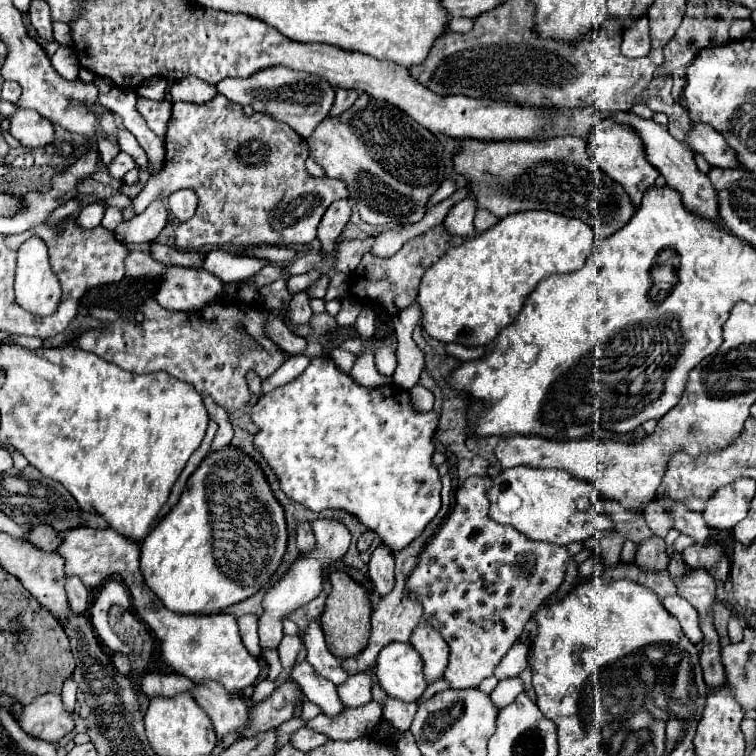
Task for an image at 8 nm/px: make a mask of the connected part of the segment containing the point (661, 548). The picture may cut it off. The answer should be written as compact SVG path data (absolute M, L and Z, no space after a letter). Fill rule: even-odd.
M653 535L651 539L645 539L645 541L637 547L635 563L637 563L641 569L649 569L649 571L667 569L669 557L667 557L665 541L659 539L657 535Z

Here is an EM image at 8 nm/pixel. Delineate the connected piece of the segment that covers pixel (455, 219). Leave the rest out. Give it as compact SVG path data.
M463 199L459 203L455 203L449 213L445 215L443 219L443 229L449 233L449 235L461 235L461 237L467 237L467 235L475 235L475 229L473 229L473 217L475 217L475 201L473 199Z

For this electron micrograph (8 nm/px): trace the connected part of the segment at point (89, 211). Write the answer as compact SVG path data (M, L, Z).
M99 201L99 203L89 203L87 207L83 207L83 211L79 213L77 217L77 225L83 227L83 229L93 229L101 223L103 219L103 213L107 209L107 203L105 201Z

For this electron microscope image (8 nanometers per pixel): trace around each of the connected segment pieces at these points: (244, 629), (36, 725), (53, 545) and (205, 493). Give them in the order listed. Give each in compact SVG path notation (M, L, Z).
M243 615L237 619L239 621L239 629L241 629L241 639L245 643L245 647L257 657L261 653L261 645L259 645L259 635L257 635L257 629L259 629L259 615Z
M45 693L23 709L19 725L33 737L57 743L75 729L75 713L65 709L61 695Z
M37 525L29 533L29 543L39 545L44 551L55 551L62 540L55 538L58 533L54 529L49 529L49 525Z
M229 445L211 451L181 493L181 501L141 543L145 583L167 609L219 613L267 587L287 551L285 509L275 499L261 465Z

